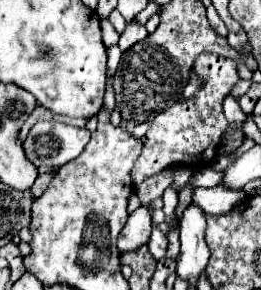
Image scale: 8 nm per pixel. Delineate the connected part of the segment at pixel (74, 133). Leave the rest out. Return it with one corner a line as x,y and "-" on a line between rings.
58,121
36,123
26,141
26,157
36,167
62,167
68,161
76,159
86,143
90,141
90,131
86,127
74,127

